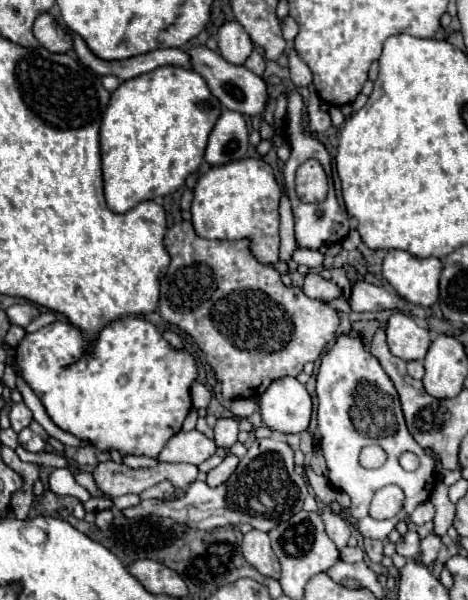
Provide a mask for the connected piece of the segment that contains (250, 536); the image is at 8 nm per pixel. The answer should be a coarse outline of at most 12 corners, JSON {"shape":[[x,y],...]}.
{"shape":[[264,531],[242,539],[242,553],[266,577],[280,577],[278,559]]}

